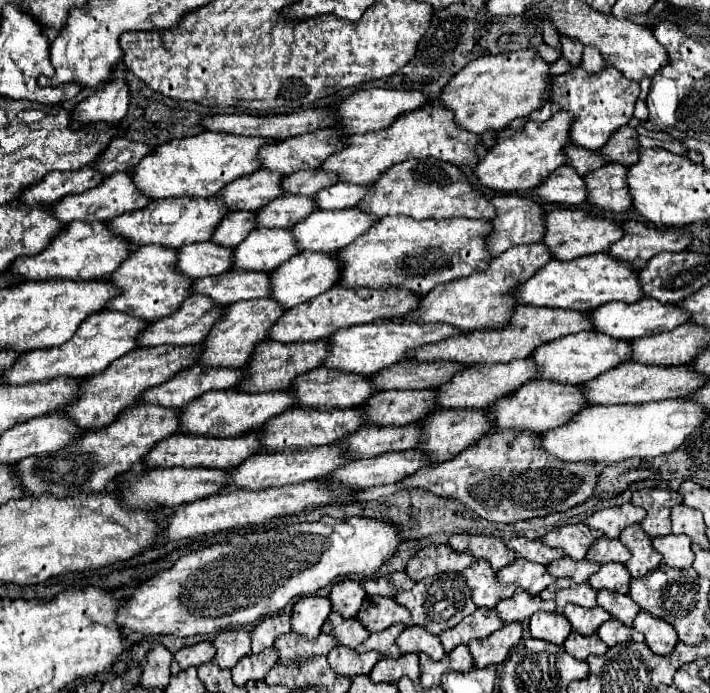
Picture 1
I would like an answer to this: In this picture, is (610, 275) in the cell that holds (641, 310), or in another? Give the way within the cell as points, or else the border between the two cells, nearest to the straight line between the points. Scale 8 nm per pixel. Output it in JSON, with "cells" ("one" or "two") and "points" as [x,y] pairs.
{"cells":"two","points":[[587,312],[601,307],[604,303],[611,303],[611,301],[630,304],[639,301],[645,296]]}

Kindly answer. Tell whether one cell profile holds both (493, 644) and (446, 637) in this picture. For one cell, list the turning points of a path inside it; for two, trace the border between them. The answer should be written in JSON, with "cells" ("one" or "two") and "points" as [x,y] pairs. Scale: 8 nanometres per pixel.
{"cells":"two","points":[[467,644],[474,639],[485,639],[494,631],[501,629],[505,624]]}

